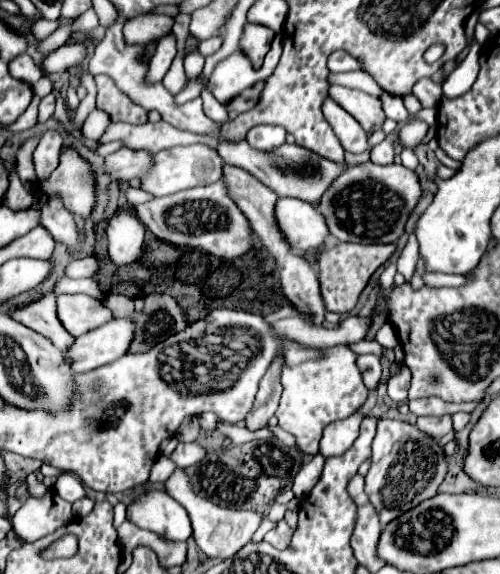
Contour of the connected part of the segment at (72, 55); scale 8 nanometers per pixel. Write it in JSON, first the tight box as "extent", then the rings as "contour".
{"extent":[44,43,86,73],"contour":[[[82,43],[62,45],[46,57],[44,69],[46,69],[46,73],[62,73],[62,71],[82,65],[84,59],[86,59],[86,47]]]}

